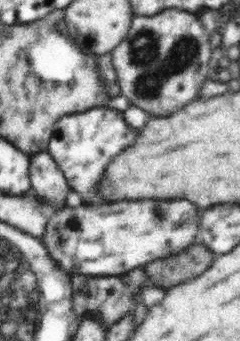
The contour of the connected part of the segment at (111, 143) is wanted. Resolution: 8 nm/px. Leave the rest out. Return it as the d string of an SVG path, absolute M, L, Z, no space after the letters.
M104 106L93 107L57 119L47 151L68 180L69 190L79 194L82 204L101 204L103 200L98 196L97 188L94 188L98 184L98 179L114 156L121 154L121 150L125 150L127 146L133 146L138 130L127 125L121 111Z

